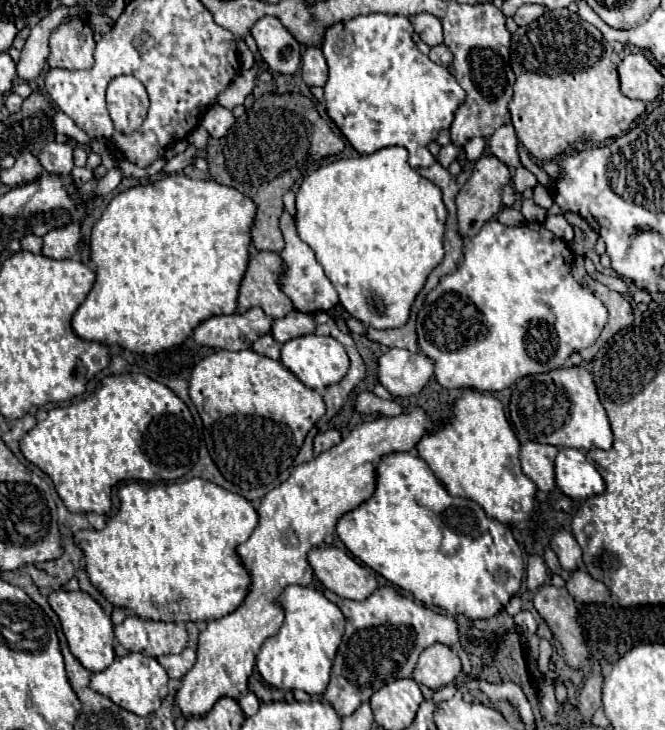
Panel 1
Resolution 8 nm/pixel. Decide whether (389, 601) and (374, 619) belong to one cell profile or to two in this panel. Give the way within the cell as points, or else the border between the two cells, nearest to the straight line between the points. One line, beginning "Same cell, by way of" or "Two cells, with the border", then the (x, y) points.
Same cell, by way of (382, 615)

